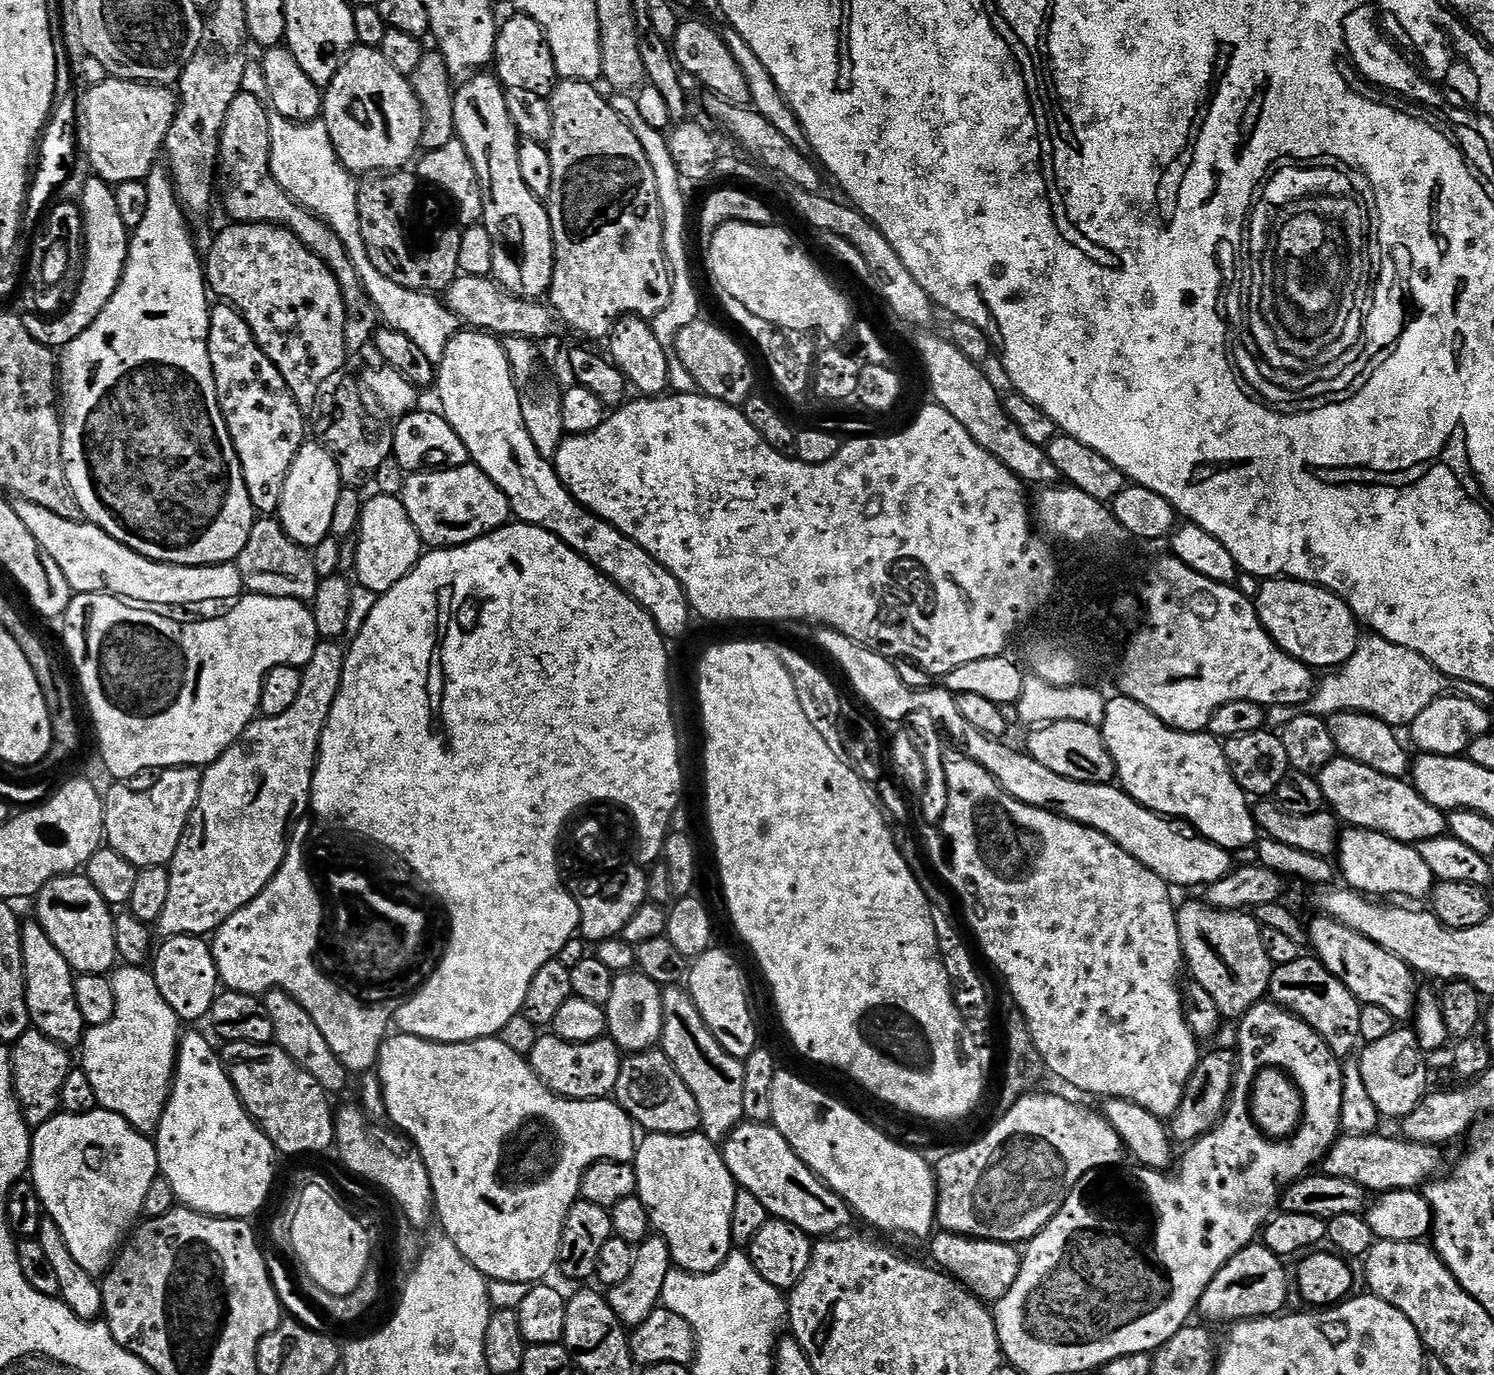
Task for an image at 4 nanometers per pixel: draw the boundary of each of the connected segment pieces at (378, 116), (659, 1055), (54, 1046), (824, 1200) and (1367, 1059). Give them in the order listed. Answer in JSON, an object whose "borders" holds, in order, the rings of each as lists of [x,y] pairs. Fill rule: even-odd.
{"borders":[[[[357,46],[349,52],[338,74],[326,85],[322,119],[326,130],[330,130],[330,142],[334,142],[334,150],[349,174],[400,170],[421,151],[424,115],[411,79],[398,74],[382,58],[379,48]]],[[[662,1050],[634,1052],[621,1059],[614,1099],[633,1125],[645,1133],[690,1135],[700,1132],[698,1102],[694,1102],[694,1094],[690,1094],[686,1082],[682,1082],[682,1074],[674,1070]]],[[[28,1027],[26,1034],[18,1038],[10,1048],[10,1066],[12,1067],[12,1089],[25,1120],[39,1122],[48,1120],[61,1111],[60,1091],[67,1075],[74,1068],[73,1053],[63,1048],[54,1038],[46,1038],[34,1027]]],[[[742,1122],[723,1141],[722,1153],[737,1185],[754,1194],[754,1198],[766,1206],[769,1217],[801,1228],[813,1238],[835,1237],[854,1220],[848,1203],[800,1161],[790,1142],[786,1142],[772,1124]]],[[[1397,1027],[1396,1031],[1389,1034],[1387,1038],[1364,1044],[1359,1056],[1362,1082],[1366,1086],[1366,1091],[1370,1093],[1374,1106],[1378,1106],[1381,1117],[1388,1119],[1389,1116],[1396,1122],[1403,1121],[1404,1117],[1410,1115],[1422,1102],[1422,1098],[1428,1095],[1429,1057],[1420,1047],[1415,1031],[1411,1027]]]]}

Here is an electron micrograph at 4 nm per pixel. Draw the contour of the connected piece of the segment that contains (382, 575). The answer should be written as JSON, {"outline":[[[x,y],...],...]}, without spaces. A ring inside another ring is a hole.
{"outline":[[[399,495],[365,499],[360,509],[359,534],[355,579],[366,586],[366,590],[377,594],[389,592],[395,584],[402,582],[402,578],[406,578],[410,570],[414,570],[426,548],[414,522],[410,522],[410,514],[406,514],[406,506]]]}

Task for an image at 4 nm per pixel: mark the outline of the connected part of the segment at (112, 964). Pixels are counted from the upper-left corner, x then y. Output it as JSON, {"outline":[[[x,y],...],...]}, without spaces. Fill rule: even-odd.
{"outline":[[[69,874],[56,876],[34,897],[36,904],[35,923],[46,930],[46,938],[58,946],[62,958],[72,967],[73,973],[85,976],[102,976],[117,967],[118,957],[114,946],[113,909],[94,890],[87,875]]]}

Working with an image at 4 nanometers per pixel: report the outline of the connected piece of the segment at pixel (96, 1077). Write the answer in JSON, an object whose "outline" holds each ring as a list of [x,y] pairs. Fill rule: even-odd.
{"outline":[[[120,966],[110,979],[116,999],[114,1018],[85,1031],[82,1069],[94,1088],[99,1107],[126,1118],[139,1132],[152,1134],[172,1090],[182,1021],[170,1010],[166,998],[158,994],[158,986],[147,967]]]}

